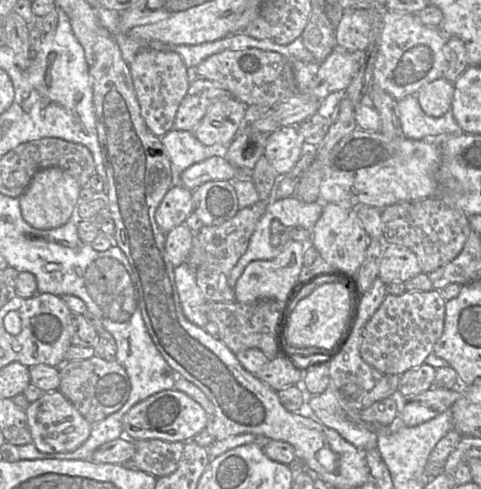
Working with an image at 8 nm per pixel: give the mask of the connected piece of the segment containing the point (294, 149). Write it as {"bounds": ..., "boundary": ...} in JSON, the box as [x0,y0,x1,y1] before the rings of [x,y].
{"bounds":[264,126,305,178],"boundary":[[[296,126],[281,127],[268,134],[264,156],[278,178],[287,174],[305,152],[305,142]]]}

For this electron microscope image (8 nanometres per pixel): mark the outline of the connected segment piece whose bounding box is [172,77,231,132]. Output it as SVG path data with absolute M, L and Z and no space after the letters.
M198 77L190 84L187 94L179 105L172 129L193 132L209 106L224 96L231 95L217 83Z

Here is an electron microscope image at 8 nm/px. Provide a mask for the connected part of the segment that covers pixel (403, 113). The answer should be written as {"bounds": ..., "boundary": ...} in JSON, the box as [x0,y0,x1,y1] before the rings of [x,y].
{"bounds":[397,95,462,140],"boundary":[[[415,95],[398,100],[397,107],[403,136],[408,139],[422,140],[426,137],[445,137],[462,132],[451,109],[441,117],[428,116],[421,109]]]}

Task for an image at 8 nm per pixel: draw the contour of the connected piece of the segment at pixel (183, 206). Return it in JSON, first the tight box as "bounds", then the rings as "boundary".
{"bounds":[155,184,193,234],"boundary":[[[174,184],[158,206],[155,219],[159,228],[167,234],[185,223],[191,213],[193,213],[192,191],[181,184]]]}

